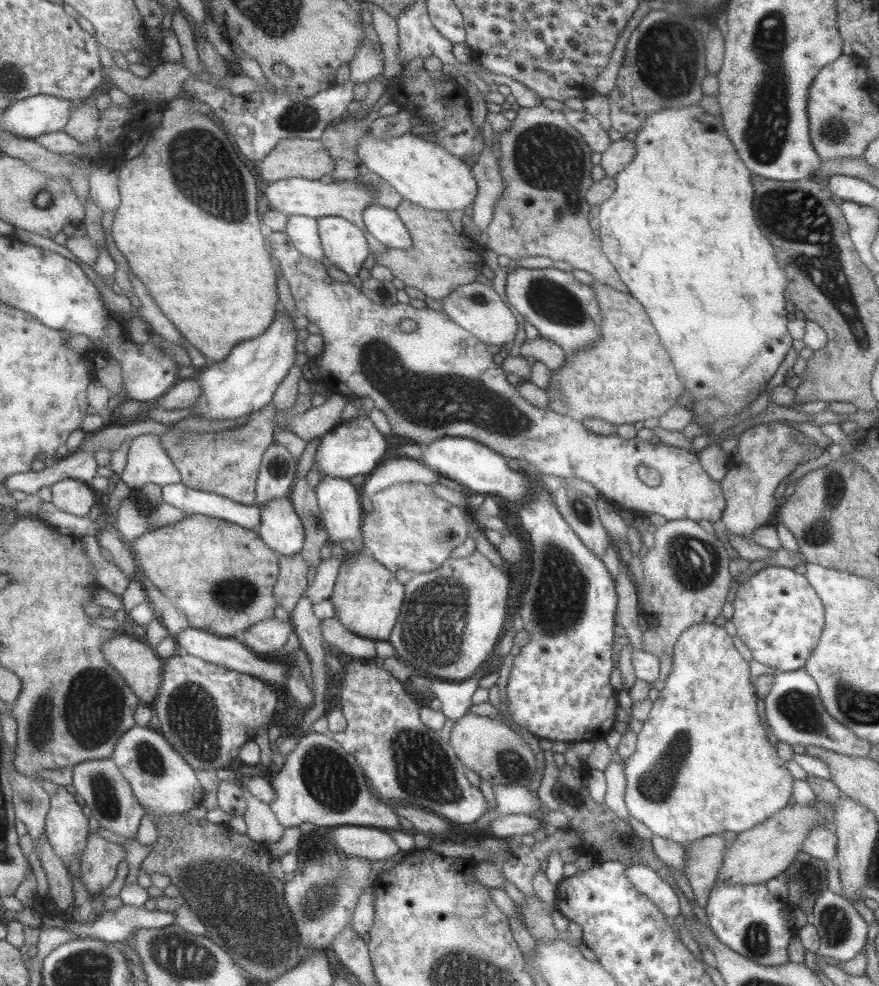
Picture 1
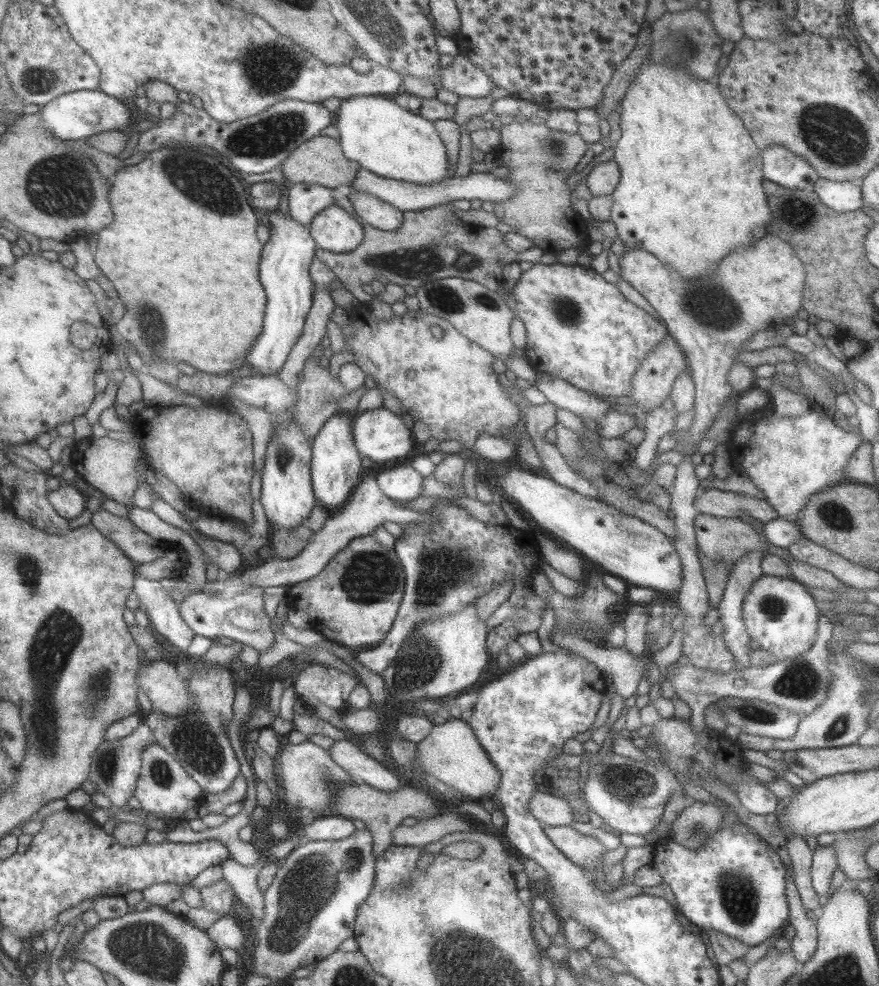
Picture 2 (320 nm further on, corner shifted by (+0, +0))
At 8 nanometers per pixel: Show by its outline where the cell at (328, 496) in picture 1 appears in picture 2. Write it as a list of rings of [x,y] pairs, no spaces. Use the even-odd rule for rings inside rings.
[[[336,412],[331,415],[312,438],[310,459],[310,481],[317,502],[329,511],[343,506],[348,496],[359,484],[361,477],[361,456],[352,437],[353,413]]]

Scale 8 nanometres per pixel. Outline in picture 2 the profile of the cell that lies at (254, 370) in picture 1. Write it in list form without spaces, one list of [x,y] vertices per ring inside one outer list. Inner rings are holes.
[[[278,209],[261,214],[268,225],[269,236],[264,242],[259,262],[259,282],[265,292],[266,302],[261,335],[246,354],[246,362],[263,375],[275,375],[285,362],[289,349],[301,336],[307,312],[310,310],[313,283],[309,276],[309,265],[313,260],[316,242],[308,228],[284,216]]]

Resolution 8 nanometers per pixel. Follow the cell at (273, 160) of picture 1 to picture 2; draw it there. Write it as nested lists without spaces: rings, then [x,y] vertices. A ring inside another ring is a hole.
[[[315,135],[302,142],[281,163],[282,175],[292,183],[315,183],[333,189],[341,185],[349,185],[360,169],[360,166],[343,156],[339,141],[330,136]]]

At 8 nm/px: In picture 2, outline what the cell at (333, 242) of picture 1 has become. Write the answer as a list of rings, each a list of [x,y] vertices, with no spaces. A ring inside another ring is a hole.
[[[336,204],[323,208],[313,216],[308,224],[308,231],[316,242],[316,248],[333,253],[352,252],[365,237],[364,227]]]

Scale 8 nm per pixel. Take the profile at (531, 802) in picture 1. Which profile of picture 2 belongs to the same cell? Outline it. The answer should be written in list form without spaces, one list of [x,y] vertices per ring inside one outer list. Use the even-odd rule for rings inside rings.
[[[540,791],[533,792],[527,810],[535,820],[547,826],[570,826],[574,821],[565,799]]]

